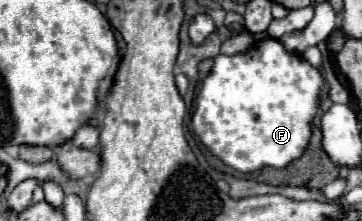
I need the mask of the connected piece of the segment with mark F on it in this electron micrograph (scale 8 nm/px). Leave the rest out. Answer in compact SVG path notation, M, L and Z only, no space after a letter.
M260 39L244 53L218 55L212 73L202 79L196 95L196 111L192 115L192 129L206 145L206 149L240 173L254 173L262 167L284 169L298 159L312 135L314 117L320 109L320 93L324 87L322 73L312 67L302 55L288 51L278 39Z

